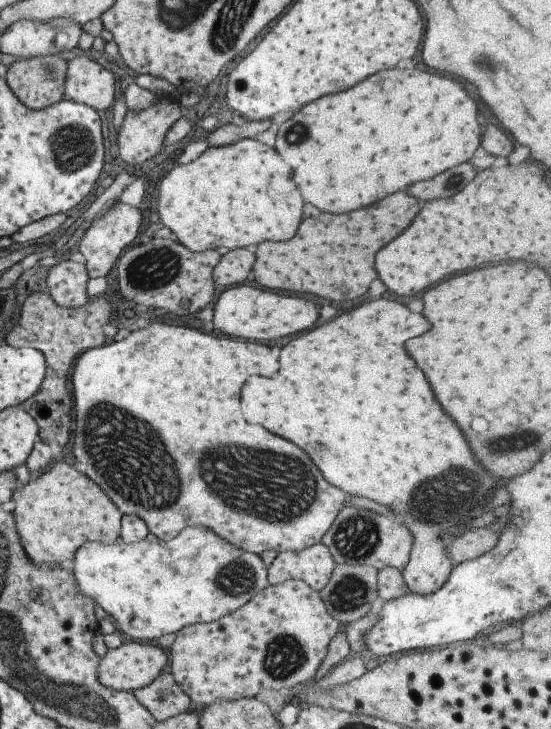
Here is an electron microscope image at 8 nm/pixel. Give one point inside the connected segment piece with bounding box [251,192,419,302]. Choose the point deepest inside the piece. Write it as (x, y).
(311, 262)

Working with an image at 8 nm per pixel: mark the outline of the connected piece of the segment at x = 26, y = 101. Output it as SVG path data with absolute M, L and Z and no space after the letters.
M55 53L17 60L6 67L4 79L8 89L28 109L39 110L65 98L63 83L68 62L61 55L60 53Z

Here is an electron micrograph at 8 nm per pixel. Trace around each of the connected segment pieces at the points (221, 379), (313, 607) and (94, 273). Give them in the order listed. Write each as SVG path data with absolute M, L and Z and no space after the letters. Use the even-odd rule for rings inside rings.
M147 322L147 326L133 330L127 338L121 338L119 342L113 342L111 339L98 347L85 349L74 360L70 372L72 416L75 420L71 454L77 460L77 464L83 466L83 474L89 480L93 480L107 494L107 498L111 498L111 502L121 510L121 514L137 514L145 522L145 526L149 528L149 533L157 536L163 542L175 538L175 534L179 534L185 526L205 526L213 534L223 538L225 542L231 542L233 546L239 546L251 554L261 554L265 550L275 550L278 553L297 552L316 545L331 526L333 518L337 516L341 506L345 505L343 502L347 496L341 489L329 486L329 483L323 480L321 472L315 468L315 464L297 446L293 446L291 442L287 442L279 436L269 434L261 426L247 424L239 412L239 392L241 392L245 378L253 372L259 374L261 368L275 372L277 370L277 352L279 352L277 346L267 348L267 346L251 344L245 340L235 340L235 338L227 338L227 336L211 336L211 334L203 334L203 332L193 330L193 328L169 326L163 322ZM263 352L271 354L271 362L263 360ZM233 356L237 356L239 360L241 360L241 356L245 358L243 372L227 372L225 370L227 366L223 366L223 362L227 362ZM143 466L147 466L147 474L141 472Z
M289 579L276 585L267 585L263 590L253 595L253 598L243 604L237 610L224 615L220 619L215 619L213 622L208 623L195 623L194 625L187 625L180 628L175 633L175 639L169 648L168 666L167 670L172 674L173 680L177 686L189 697L189 700L196 704L198 708L206 707L211 703L217 701L234 701L242 698L253 699L259 690L283 690L289 692L297 688L303 683L311 682L314 680L315 670L319 668L319 664L325 658L327 652L327 644L333 638L337 628L340 625L338 620L335 620L326 609L324 602L320 596L312 588L309 588L305 582L299 579Z
M115 201L110 207L101 210L93 217L90 226L84 231L74 248L85 259L84 267L88 278L104 277L111 270L111 266L115 264L114 262L117 260L117 256L123 252L123 248L129 246L133 242L133 238L137 236L140 222L139 207L132 207L121 201Z

